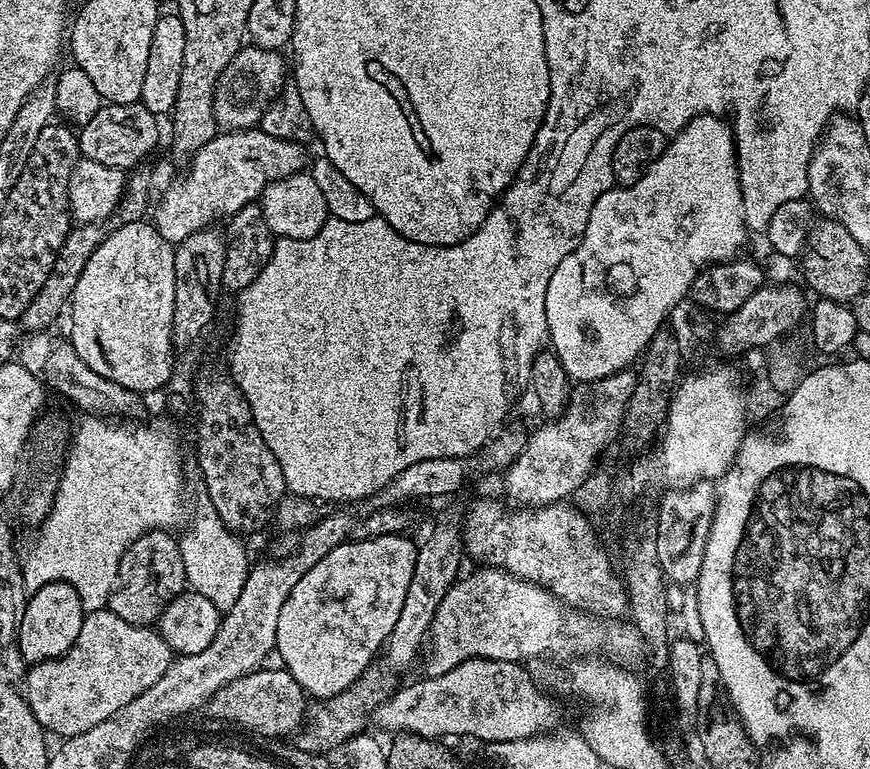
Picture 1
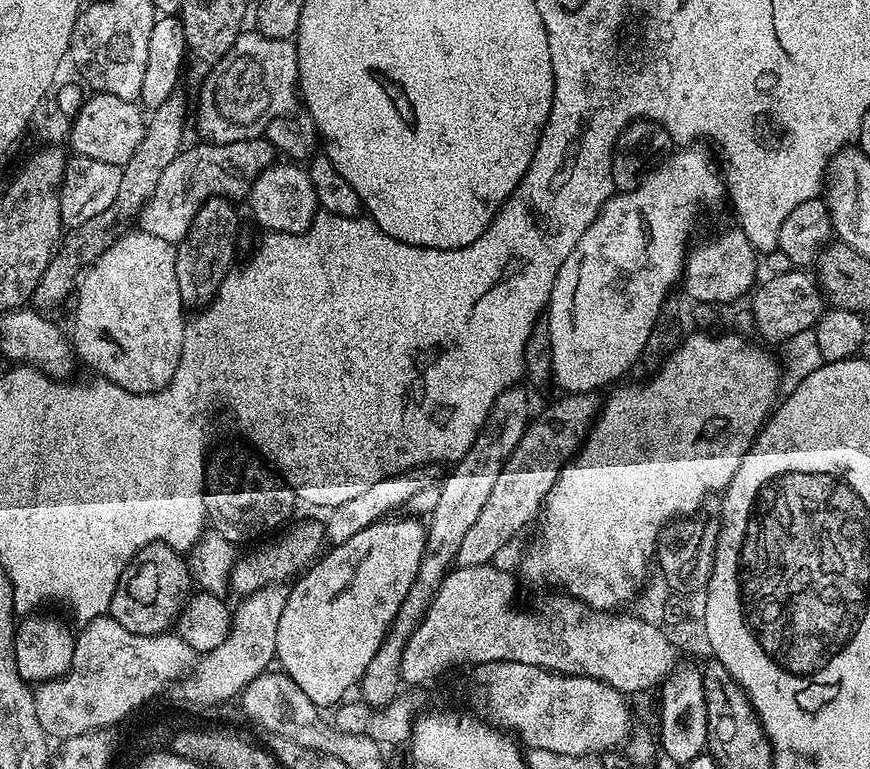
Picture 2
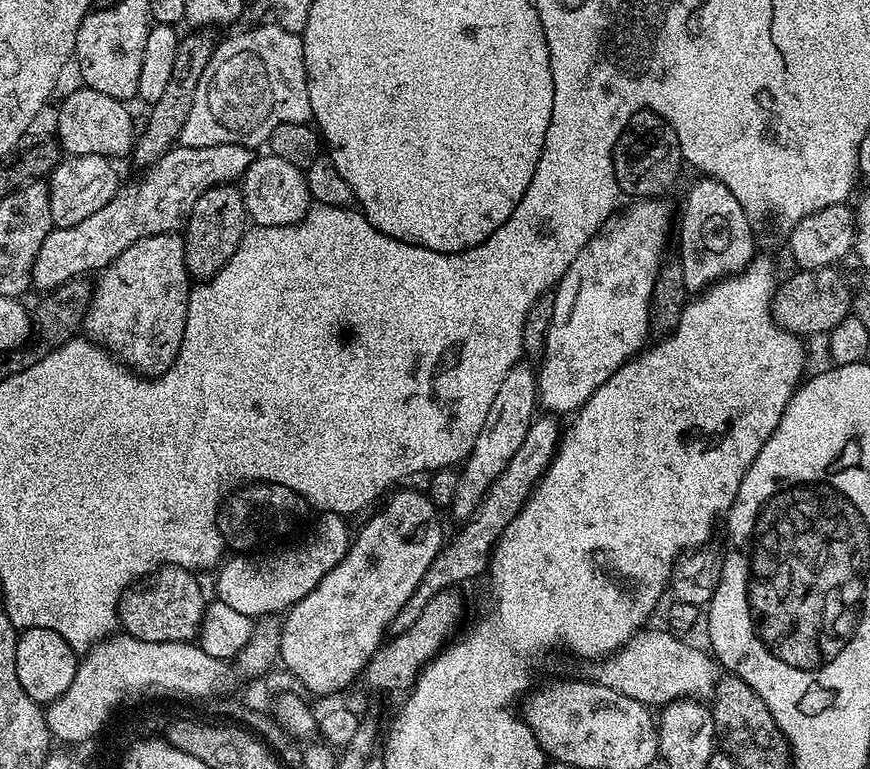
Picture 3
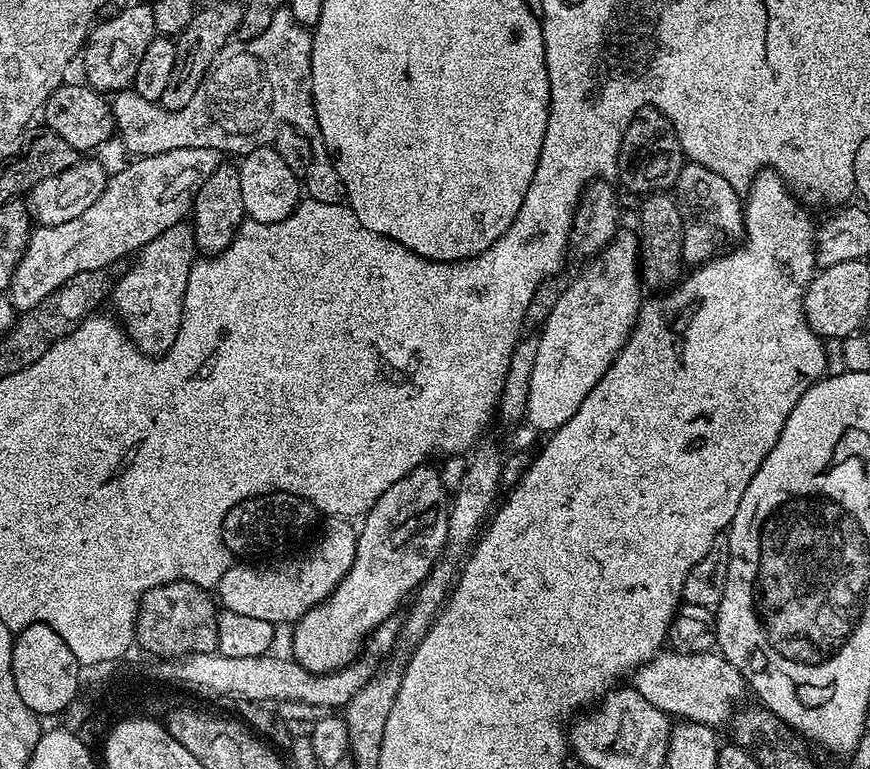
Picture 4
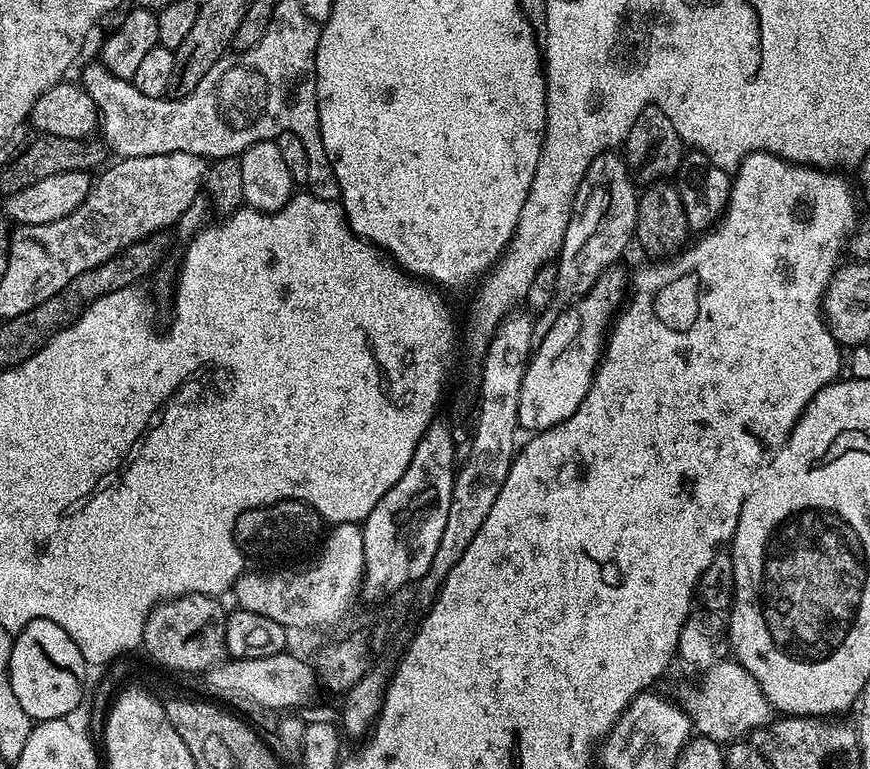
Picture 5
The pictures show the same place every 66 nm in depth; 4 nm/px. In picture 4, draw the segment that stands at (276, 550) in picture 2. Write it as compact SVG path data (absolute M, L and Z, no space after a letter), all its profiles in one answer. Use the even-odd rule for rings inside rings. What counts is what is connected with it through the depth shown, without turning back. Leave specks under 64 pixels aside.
M329 516L323 524L319 529L320 541L305 556L289 555L275 562L233 563L214 589L219 607L226 612L243 614L245 618L262 618L277 626L292 626L310 609L328 599L341 584L342 578L346 578L354 562L358 551L358 532L353 521L342 516Z

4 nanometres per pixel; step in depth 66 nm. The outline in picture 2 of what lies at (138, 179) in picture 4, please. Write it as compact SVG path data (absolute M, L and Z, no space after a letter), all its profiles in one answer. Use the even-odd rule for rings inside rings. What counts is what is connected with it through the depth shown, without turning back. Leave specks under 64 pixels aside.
M266 138L236 141L229 144L199 142L193 148L181 150L170 166L162 170L162 176L154 187L138 217L139 231L154 234L154 238L166 238L177 245L190 230L198 210L213 196L243 197L252 189L252 183L277 159L278 153Z

